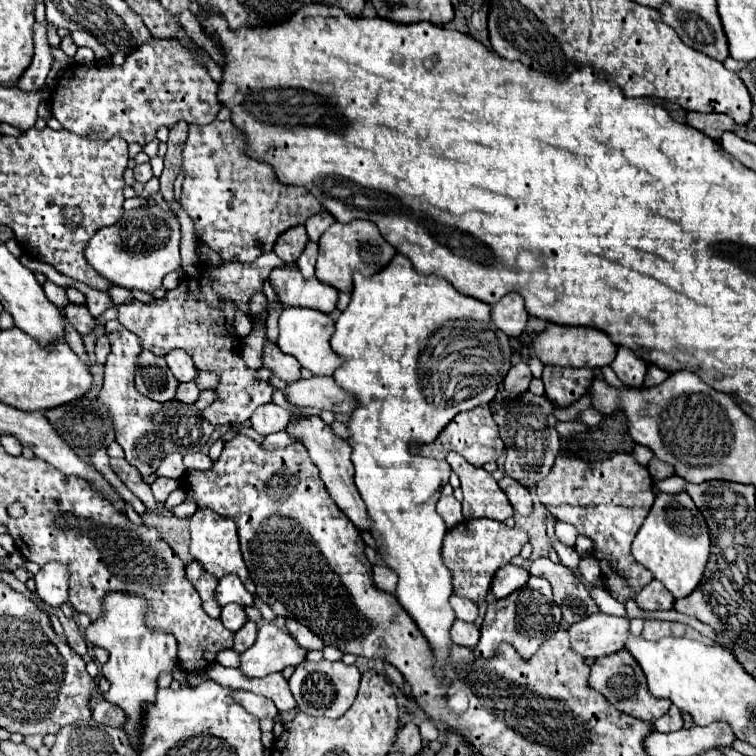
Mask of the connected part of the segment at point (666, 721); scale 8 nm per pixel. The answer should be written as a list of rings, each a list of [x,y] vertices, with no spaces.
[[[671,706],[667,714],[663,714],[661,718],[657,718],[653,722],[653,728],[659,732],[673,732],[673,730],[681,730],[683,728],[683,718],[681,718],[681,710],[677,706]]]

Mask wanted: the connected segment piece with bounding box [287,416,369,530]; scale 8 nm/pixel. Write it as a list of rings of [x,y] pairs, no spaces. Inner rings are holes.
[[[307,416],[307,418],[301,418],[301,420],[291,420],[289,426],[287,426],[287,432],[295,438],[299,438],[305,448],[309,450],[309,456],[311,460],[315,462],[315,466],[319,468],[319,474],[321,474],[321,480],[325,482],[331,498],[335,500],[335,504],[349,516],[349,520],[361,528],[361,530],[369,530],[369,520],[367,520],[367,512],[365,512],[365,504],[353,484],[353,464],[351,464],[351,448],[349,444],[343,440],[343,438],[337,438],[331,428],[319,418],[319,416]]]

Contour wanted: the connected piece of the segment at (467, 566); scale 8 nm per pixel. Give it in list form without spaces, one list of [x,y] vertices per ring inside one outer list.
[[[489,518],[463,520],[455,528],[451,528],[443,540],[443,560],[445,566],[453,572],[453,590],[457,596],[469,598],[473,602],[483,602],[487,592],[491,590],[491,580],[499,568],[515,558],[523,544],[529,540],[529,534],[521,526],[505,526],[503,522]]]

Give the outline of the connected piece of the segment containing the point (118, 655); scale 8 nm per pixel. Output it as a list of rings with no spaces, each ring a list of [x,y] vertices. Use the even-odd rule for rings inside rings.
[[[109,592],[103,598],[101,616],[85,630],[87,642],[109,652],[109,662],[101,668],[101,674],[111,682],[111,690],[105,694],[105,700],[115,702],[125,710],[127,722],[123,724],[123,730],[131,736],[135,748],[139,748],[137,726],[143,704],[149,700],[155,702],[157,676],[161,672],[171,672],[177,664],[177,640],[169,632],[155,632],[155,628],[149,628],[147,610],[149,602],[137,594]]]

